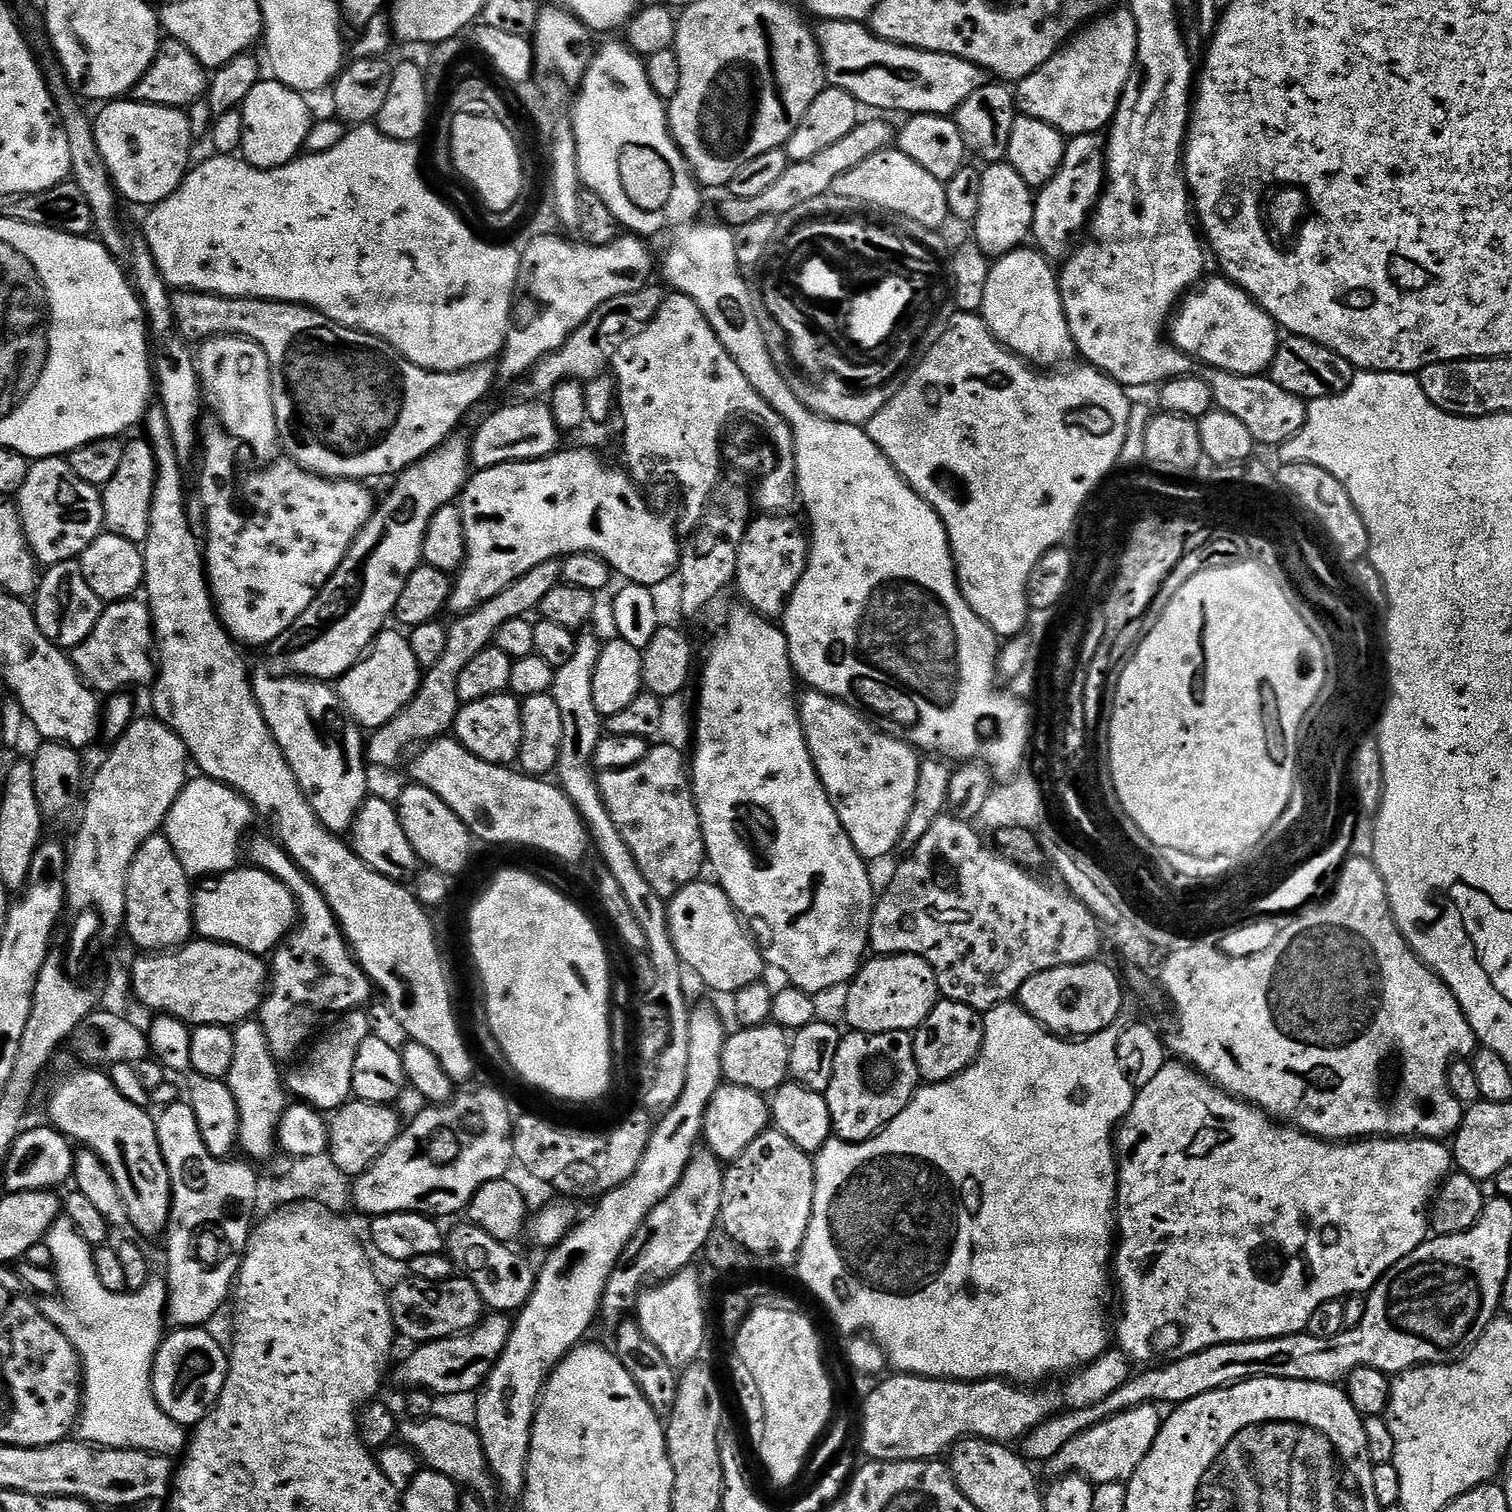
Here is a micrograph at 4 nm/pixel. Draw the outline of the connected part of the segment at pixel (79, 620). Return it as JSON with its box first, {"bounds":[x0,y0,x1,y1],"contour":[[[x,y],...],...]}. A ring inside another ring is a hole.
{"bounds":[34,559,105,649],"contour":[[[79,559],[51,565],[41,575],[40,583],[36,586],[34,611],[38,626],[42,634],[50,638],[50,642],[54,642],[62,649],[77,648],[90,634],[90,630],[94,630],[104,610],[105,605],[98,598],[98,594],[94,594],[94,590],[90,590],[90,585],[86,583]]]}

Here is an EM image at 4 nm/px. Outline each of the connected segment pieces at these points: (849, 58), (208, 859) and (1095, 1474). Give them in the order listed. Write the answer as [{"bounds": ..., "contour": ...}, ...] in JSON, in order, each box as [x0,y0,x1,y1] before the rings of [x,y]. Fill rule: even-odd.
[{"bounds":[815,20,989,117],"contour":[[[820,20],[815,25],[816,44],[820,48],[820,61],[824,64],[824,78],[831,87],[846,90],[857,104],[868,108],[881,108],[884,112],[904,112],[921,116],[951,117],[976,88],[989,83],[989,73],[957,56],[941,52],[927,52],[905,44],[886,42],[872,33],[871,28],[855,20]]]},{"bounds":[162,779,254,878],"contour":[[[189,779],[185,783],[174,806],[168,811],[168,817],[164,819],[162,832],[170,846],[174,846],[174,854],[178,854],[178,862],[182,862],[189,877],[215,878],[231,872],[241,863],[242,845],[249,835],[248,827],[252,824],[254,809],[233,788],[216,780],[199,779]]]},{"bounds":[1046,1404,1162,1484],"contour":[[[1143,1404],[1134,1406],[1125,1412],[1114,1414],[1101,1424],[1090,1426],[1078,1438],[1070,1438],[1054,1458],[1046,1462],[1049,1477],[1057,1476],[1085,1476],[1097,1484],[1124,1484],[1142,1466],[1142,1458],[1150,1452],[1150,1446],[1154,1444],[1154,1438],[1158,1436],[1158,1430],[1162,1423],[1162,1412],[1157,1405]]]}]

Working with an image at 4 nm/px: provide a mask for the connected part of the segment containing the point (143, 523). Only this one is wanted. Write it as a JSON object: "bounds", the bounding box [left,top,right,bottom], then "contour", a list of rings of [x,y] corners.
{"bounds":[102,438,156,545],"contour":[[[144,438],[132,441],[129,439],[122,450],[122,463],[118,465],[118,471],[102,489],[105,529],[115,536],[143,545],[150,530],[150,502],[154,498],[155,481],[156,459],[152,445]]]}

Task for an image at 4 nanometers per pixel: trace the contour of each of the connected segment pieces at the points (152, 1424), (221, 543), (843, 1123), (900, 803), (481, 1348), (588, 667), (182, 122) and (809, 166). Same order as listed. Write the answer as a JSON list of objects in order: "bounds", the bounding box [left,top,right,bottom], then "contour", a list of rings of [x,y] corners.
[{"bounds":[38,1218,186,1456],"contour":[[[67,1218],[57,1219],[52,1229],[48,1231],[46,1237],[46,1245],[48,1244],[48,1252],[52,1255],[50,1261],[51,1267],[56,1274],[56,1283],[58,1285],[58,1296],[64,1300],[52,1300],[56,1298],[44,1298],[39,1301],[38,1307],[40,1313],[47,1320],[54,1322],[54,1326],[58,1326],[58,1330],[62,1330],[62,1334],[66,1334],[66,1338],[76,1347],[76,1353],[80,1356],[82,1365],[82,1403],[80,1405],[80,1414],[78,1423],[74,1429],[75,1435],[83,1440],[86,1444],[94,1444],[101,1448],[133,1448],[134,1450],[142,1450],[143,1452],[156,1452],[160,1456],[172,1456],[173,1454],[183,1453],[186,1447],[186,1428],[185,1425],[174,1422],[174,1418],[167,1416],[158,1406],[156,1395],[152,1389],[152,1367],[156,1361],[156,1352],[160,1349],[160,1342],[166,1335],[166,1309],[168,1306],[168,1286],[163,1279],[149,1279],[148,1284],[143,1290],[136,1290],[129,1294],[127,1291],[111,1292],[106,1290],[106,1286],[102,1286],[102,1282],[98,1282],[98,1270],[94,1270],[94,1258],[92,1257],[93,1245],[87,1244],[82,1239],[78,1230],[67,1220]]]},{"bounds":[198,422,378,646],"contour":[[[219,422],[205,423],[202,428],[202,452],[204,448],[204,465],[200,468],[200,488],[198,495],[208,507],[208,534],[206,547],[203,549],[206,575],[208,577],[208,589],[212,592],[212,602],[216,606],[216,612],[220,615],[220,621],[233,640],[244,644],[264,644],[270,646],[280,635],[296,621],[303,612],[314,602],[317,594],[323,590],[324,583],[328,581],[338,570],[338,566],[346,558],[350,546],[356,540],[356,535],[370,522],[372,513],[377,511],[378,500],[372,497],[372,492],[367,488],[367,483],[356,478],[329,478],[327,476],[315,476],[312,472],[306,472],[295,460],[280,458],[271,466],[264,466],[261,472],[256,472],[248,480],[248,504],[252,507],[249,516],[243,516],[236,509],[236,448],[237,441],[232,439],[229,432],[224,430],[224,425]]]},{"bounds":[826,1031,922,1144],"contour":[[[849,1031],[838,1046],[838,1058],[834,1058],[834,1078],[830,1078],[830,1086],[826,1093],[832,1131],[839,1139],[848,1140],[852,1144],[861,1144],[876,1133],[881,1132],[892,1119],[916,1095],[922,1081],[918,1074],[918,1066],[914,1062],[914,1046],[912,1032],[883,1032],[870,1034],[869,1032]]]},{"bounds":[798,692,921,862],"contour":[[[824,692],[805,693],[798,700],[800,721],[818,778],[854,850],[866,862],[880,860],[900,845],[910,806],[914,806],[921,757],[907,740],[877,730],[849,704]]]},{"bounds":[396,1314,513,1396],"contour":[[[488,1314],[469,1332],[458,1336],[447,1336],[441,1340],[421,1343],[404,1360],[396,1376],[409,1389],[424,1389],[441,1396],[460,1396],[463,1392],[475,1393],[487,1380],[490,1370],[498,1362],[502,1350],[512,1333],[513,1317],[508,1314]]]},{"bounds":[552,635,668,929],"contour":[[[577,635],[570,662],[556,669],[556,677],[552,683],[552,697],[554,702],[558,702],[558,711],[562,713],[562,750],[554,776],[560,789],[568,795],[570,802],[574,802],[574,806],[584,817],[595,843],[596,840],[600,843],[603,867],[610,874],[614,874],[630,910],[634,910],[634,918],[638,918],[638,926],[645,929],[651,924],[664,926],[668,923],[665,897],[658,895],[654,886],[646,882],[646,874],[642,874],[634,854],[630,854],[630,846],[626,846],[622,834],[618,834],[618,826],[614,826],[614,818],[610,818],[610,810],[606,810],[606,802],[600,793],[594,761],[596,748],[602,739],[602,718],[598,714],[598,706],[594,706],[594,666],[598,666],[602,640],[596,636],[584,635]]]},{"bounds":[95,98,194,206],"contour":[[[121,98],[103,105],[100,113],[95,113],[96,145],[116,185],[116,191],[125,201],[132,204],[151,206],[162,202],[174,190],[180,188],[184,175],[190,171],[188,159],[192,156],[194,137],[188,121],[187,111],[179,108],[167,108],[157,104],[142,104],[135,98]]]},{"bounds":[719,119,894,230],"contour":[[[861,119],[856,128],[850,130],[846,138],[834,142],[834,146],[826,146],[826,150],[818,150],[814,158],[789,163],[788,169],[763,194],[758,194],[754,198],[729,195],[728,200],[720,204],[719,219],[735,230],[746,226],[746,222],[755,222],[757,218],[767,216],[783,218],[787,212],[794,210],[794,206],[802,206],[802,202],[810,202],[810,198],[818,198],[824,192],[831,192],[834,178],[846,174],[846,170],[854,170],[854,166],[858,166],[858,162],[866,162],[870,154],[883,152],[893,140],[894,128],[891,128],[886,121]]]}]

